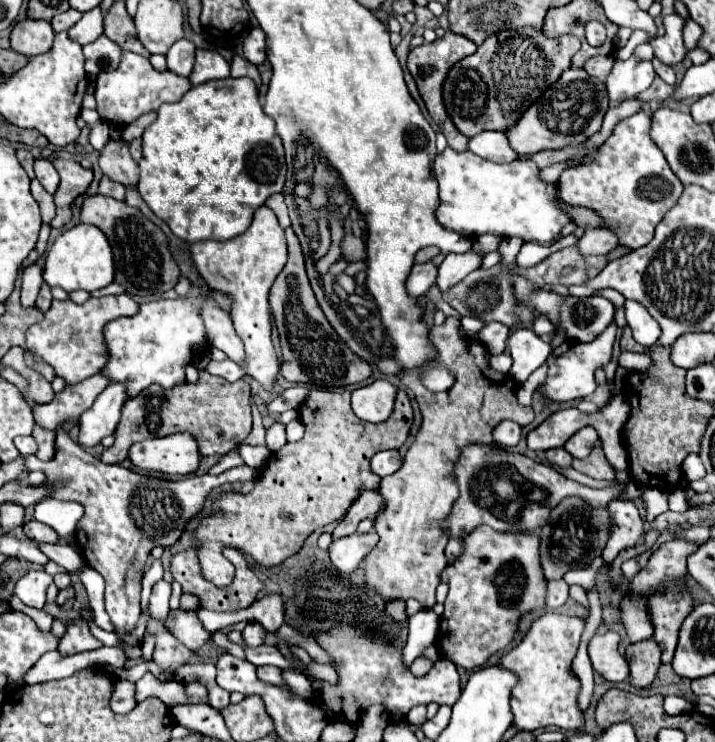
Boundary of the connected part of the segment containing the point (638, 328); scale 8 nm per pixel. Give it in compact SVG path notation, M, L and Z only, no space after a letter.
M626 300L624 304L626 310L626 320L628 326L632 328L634 340L642 346L654 346L658 336L660 336L660 326L658 322L650 316L650 312L646 312L646 308L642 304L638 304L636 300Z

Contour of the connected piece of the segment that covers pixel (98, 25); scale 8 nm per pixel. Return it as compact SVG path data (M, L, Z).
M100 8L88 10L76 24L74 28L68 30L68 36L78 42L78 44L88 44L94 42L102 34L102 12Z

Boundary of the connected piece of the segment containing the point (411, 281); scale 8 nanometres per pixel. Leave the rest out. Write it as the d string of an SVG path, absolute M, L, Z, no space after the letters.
M424 262L424 264L414 264L408 280L406 280L406 292L414 298L426 294L426 290L436 282L436 266L432 266L432 262Z

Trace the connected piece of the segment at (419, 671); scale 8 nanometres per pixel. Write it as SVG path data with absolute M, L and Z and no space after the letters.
M419 656L410 666L412 674L422 677L433 667L434 663L424 656Z

